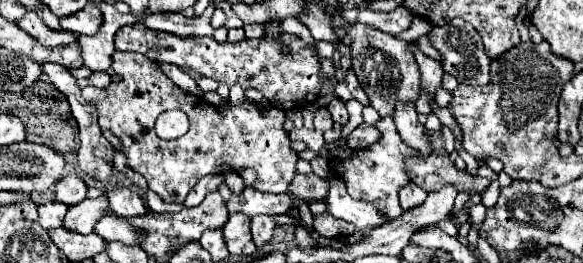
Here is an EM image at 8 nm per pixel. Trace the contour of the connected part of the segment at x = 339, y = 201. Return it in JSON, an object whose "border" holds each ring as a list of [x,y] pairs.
{"border":[[[329,174],[328,178],[333,179],[329,196],[327,196],[327,212],[329,214],[355,224],[359,230],[365,228],[365,226],[383,224],[381,214],[371,204],[357,202],[347,194],[347,190],[343,186],[343,180],[339,176]]]}

